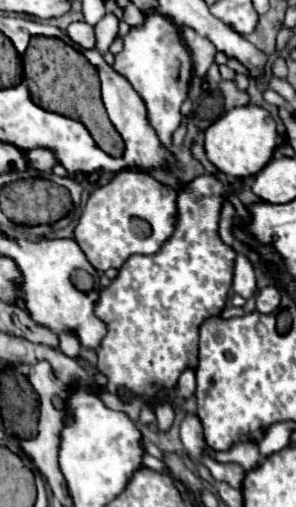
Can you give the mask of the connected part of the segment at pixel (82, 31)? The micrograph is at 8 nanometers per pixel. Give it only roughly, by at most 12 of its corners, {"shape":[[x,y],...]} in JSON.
{"shape":[[86,21],[72,23],[68,37],[82,49],[94,49],[94,27]]}

